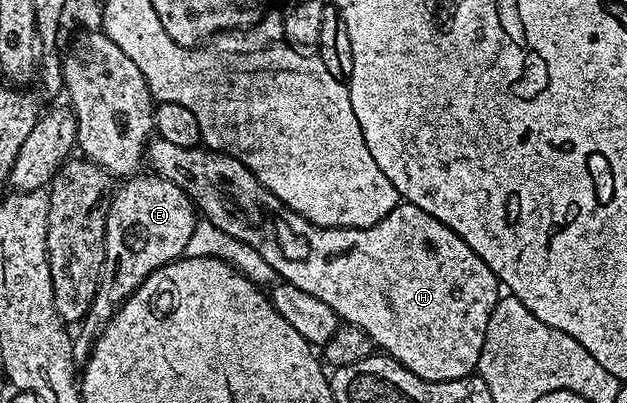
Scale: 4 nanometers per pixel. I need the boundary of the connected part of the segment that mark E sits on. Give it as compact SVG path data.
M135 174L114 191L105 219L105 261L95 298L73 336L73 359L88 360L93 344L113 320L128 296L133 296L149 275L185 255L199 213L188 193L175 182L156 174Z

